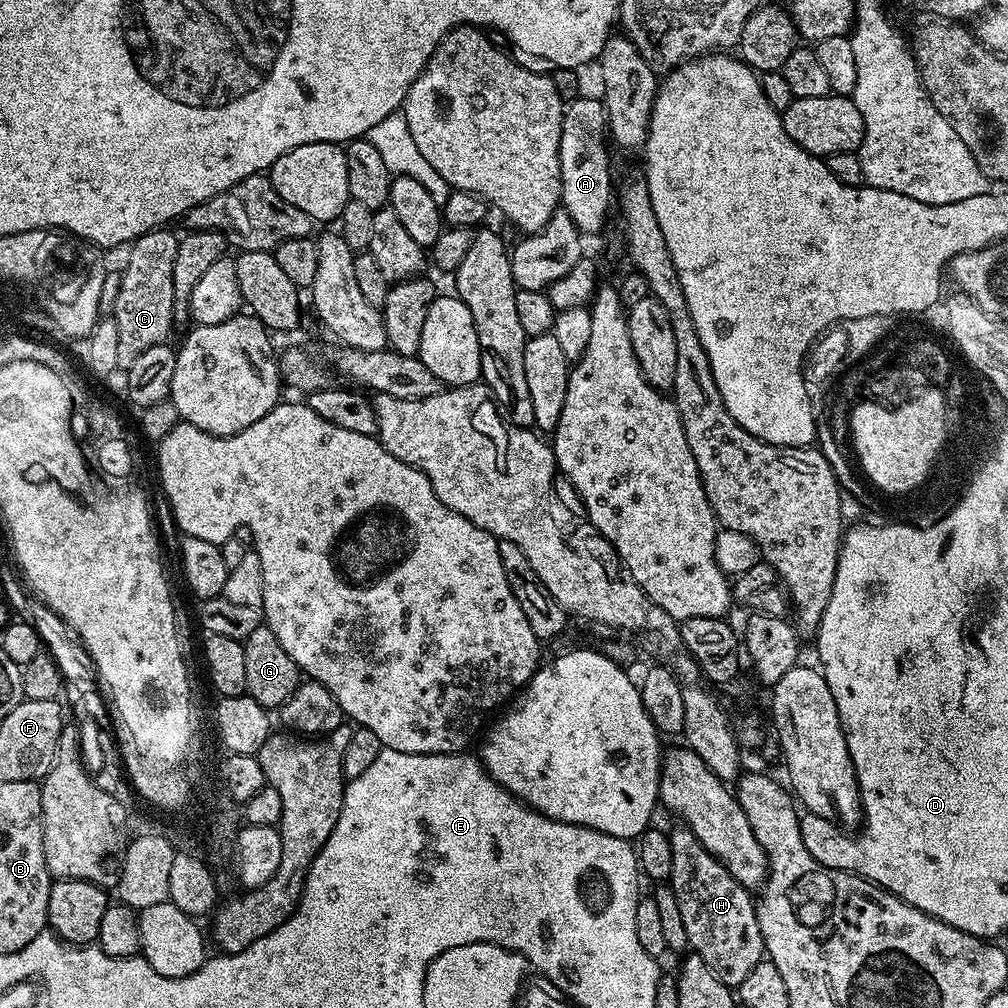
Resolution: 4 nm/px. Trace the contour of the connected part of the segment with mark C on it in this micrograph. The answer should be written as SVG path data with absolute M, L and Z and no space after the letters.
M167 227L156 228L133 240L128 265L121 271L121 289L113 304L111 319L118 322L118 365L126 370L150 346L158 346L174 331L174 254L178 254L177 233Z

